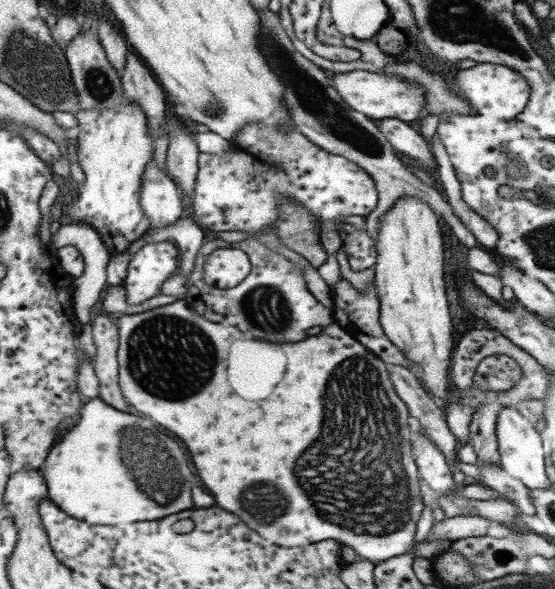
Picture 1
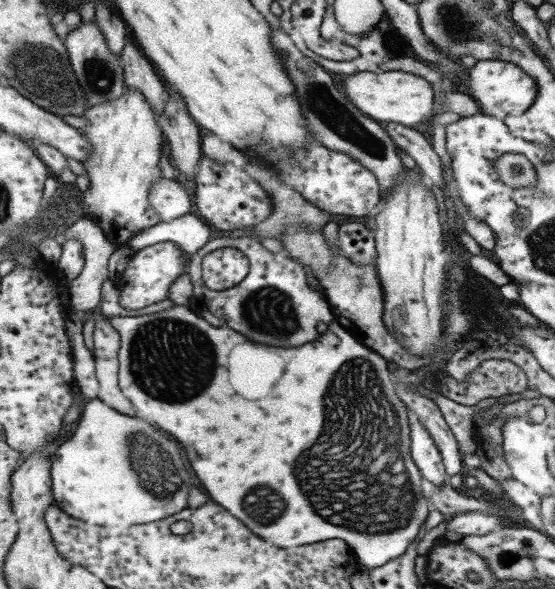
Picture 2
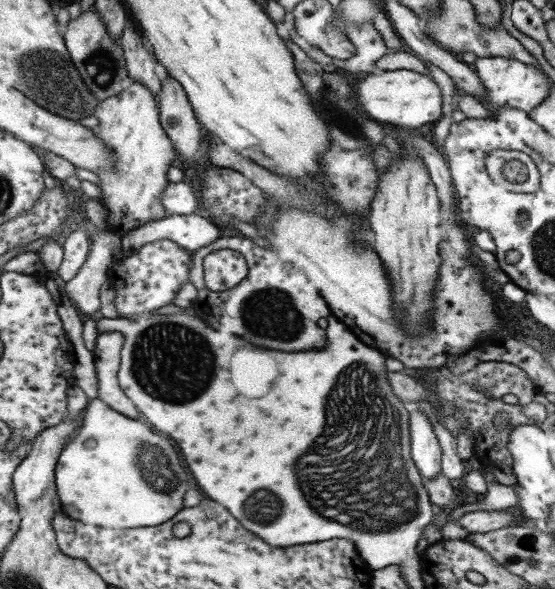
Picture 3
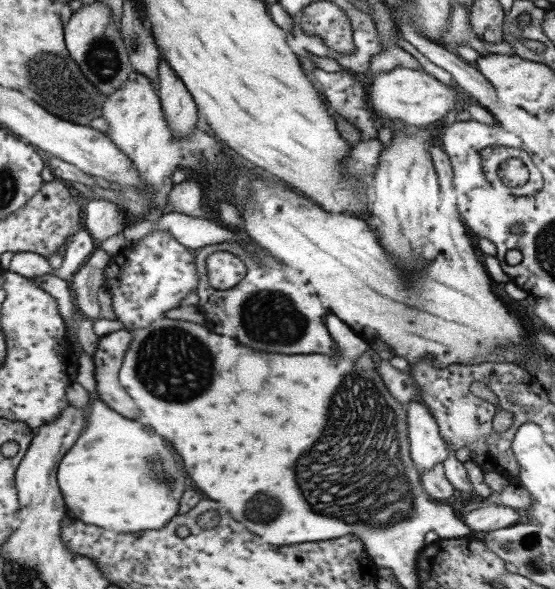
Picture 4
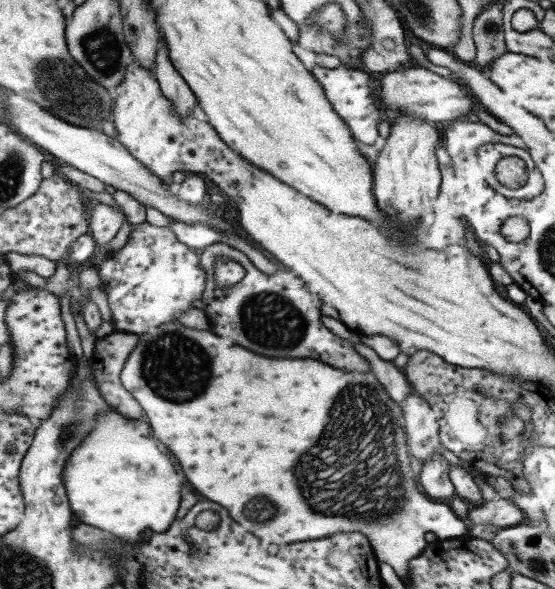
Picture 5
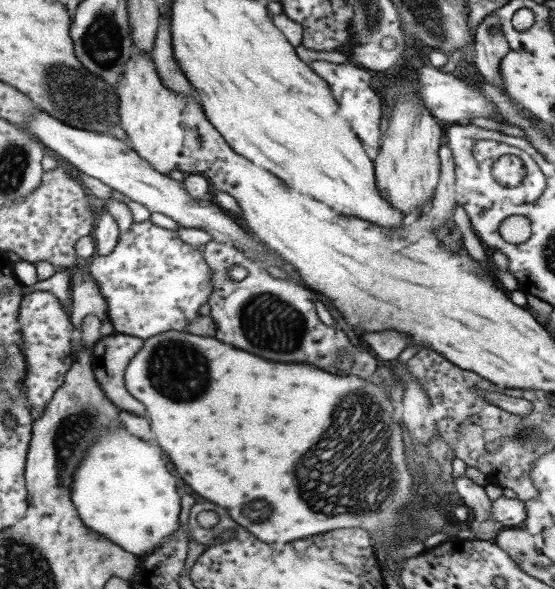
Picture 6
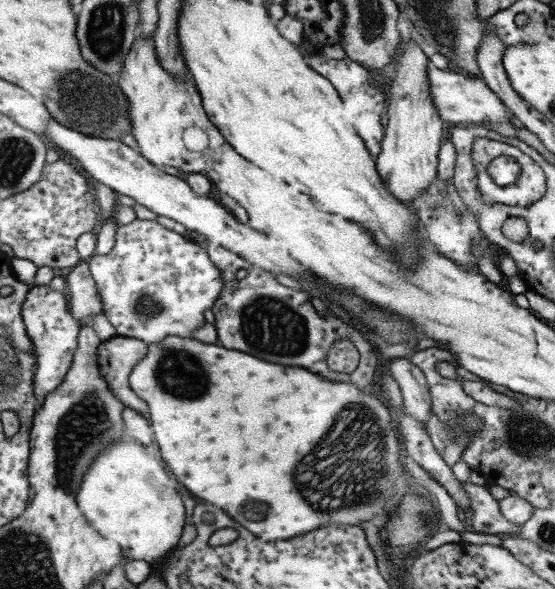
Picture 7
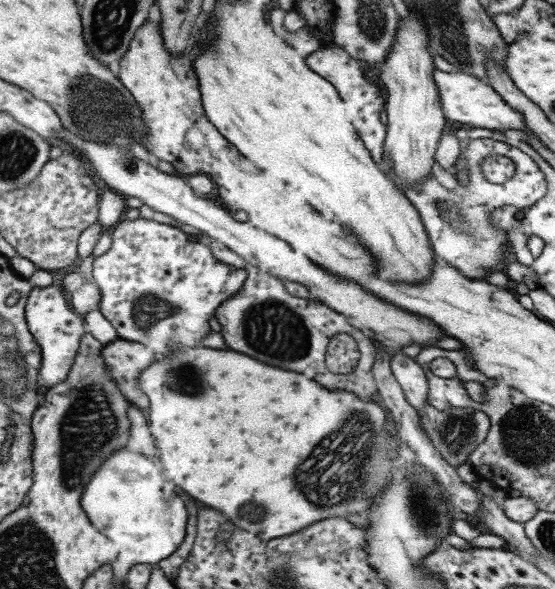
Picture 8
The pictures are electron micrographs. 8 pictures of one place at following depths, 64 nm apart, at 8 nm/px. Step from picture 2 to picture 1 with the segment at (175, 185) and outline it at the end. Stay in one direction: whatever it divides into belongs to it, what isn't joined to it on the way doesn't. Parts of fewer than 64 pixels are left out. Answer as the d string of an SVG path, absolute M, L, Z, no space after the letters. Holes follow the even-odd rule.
M150 160L148 164L146 164L144 176L142 176L142 188L140 188L140 193L140 203L144 213L146 213L146 217L150 219L150 229L146 230L145 235L141 238L132 242L127 250L122 254L120 253L116 256L110 257L108 266L106 266L106 282L110 285L120 285L123 283L126 278L127 266L130 258L132 258L133 254L140 250L143 245L147 244L146 235L148 235L150 231L174 223L174 221L180 219L182 212L186 210L182 194L178 191L178 185L176 185L168 175L164 174L164 172L159 169L158 164L154 160Z

